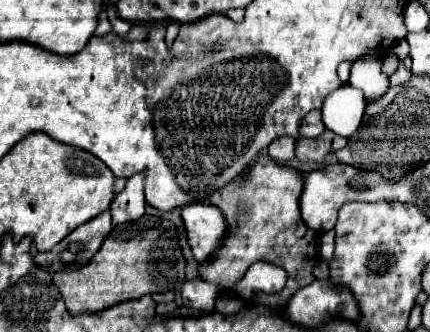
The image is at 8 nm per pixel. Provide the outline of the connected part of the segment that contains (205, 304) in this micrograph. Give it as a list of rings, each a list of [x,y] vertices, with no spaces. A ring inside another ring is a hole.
[[[193,279],[193,281],[187,281],[183,285],[183,303],[187,307],[193,307],[197,311],[203,311],[203,313],[211,313],[213,311],[213,305],[215,305],[215,297],[221,293],[223,289],[219,289],[217,285],[211,285],[209,281],[203,281],[203,279]]]

